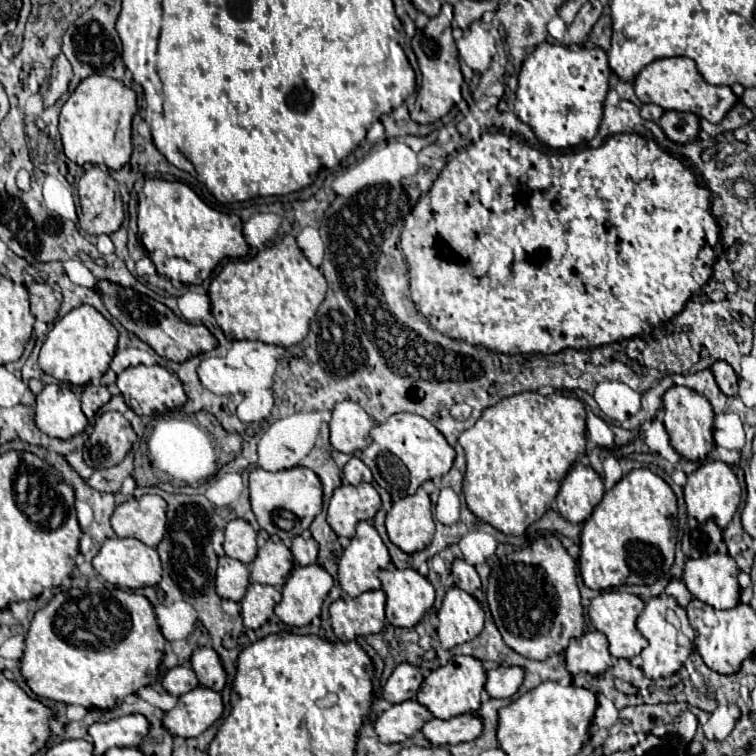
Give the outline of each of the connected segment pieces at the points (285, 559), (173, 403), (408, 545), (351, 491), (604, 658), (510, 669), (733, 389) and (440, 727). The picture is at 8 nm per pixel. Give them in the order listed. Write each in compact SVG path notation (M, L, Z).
M268 540L264 546L260 546L258 556L250 566L250 576L258 584L270 584L274 588L282 588L292 568L294 568L292 552L284 544Z
M138 364L138 366L126 368L122 374L118 374L118 382L116 384L118 384L118 388L120 388L122 396L124 396L124 402L136 414L146 414L146 416L164 414L168 410L182 408L186 404L186 394L184 394L182 382L178 380L176 374L168 372L162 366L144 366L144 364Z
M418 488L416 494L400 498L386 514L386 530L392 544L406 554L424 550L434 536L433 504Z
M360 482L358 486L340 486L332 494L328 506L328 524L338 536L352 538L356 524L360 520L372 520L380 506L380 496L368 482Z
M588 632L582 638L574 638L566 650L566 666L570 674L586 672L602 676L612 666L608 638L602 632Z
M498 666L486 672L488 672L488 680L484 684L484 690L490 694L490 698L514 696L524 680L524 672L518 666Z
M714 362L712 372L716 376L716 382L718 382L720 390L726 396L736 396L736 392L738 392L738 376L732 370L732 366L728 362Z
M462 714L450 720L430 720L424 724L422 734L432 746L450 746L478 738L482 720L476 714Z

